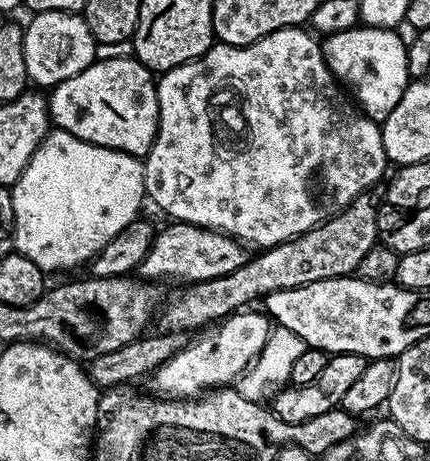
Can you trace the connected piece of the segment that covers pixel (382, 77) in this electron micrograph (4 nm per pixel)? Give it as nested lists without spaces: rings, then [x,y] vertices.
[[[357,24],[355,28],[325,36],[322,41],[324,58],[333,78],[352,88],[364,116],[383,123],[398,107],[398,99],[406,91],[408,76],[408,46],[398,39],[395,29],[379,29],[373,25]]]

